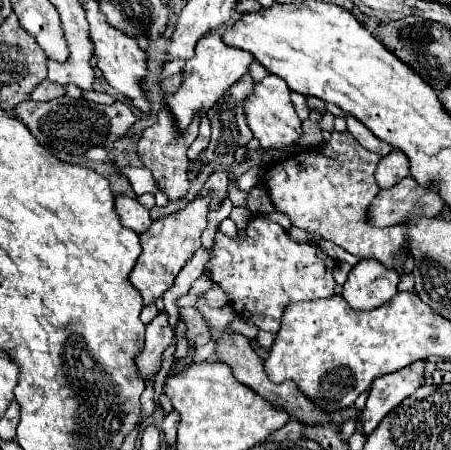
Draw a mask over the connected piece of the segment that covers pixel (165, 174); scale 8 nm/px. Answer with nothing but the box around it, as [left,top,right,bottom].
[138,106,202,200]

